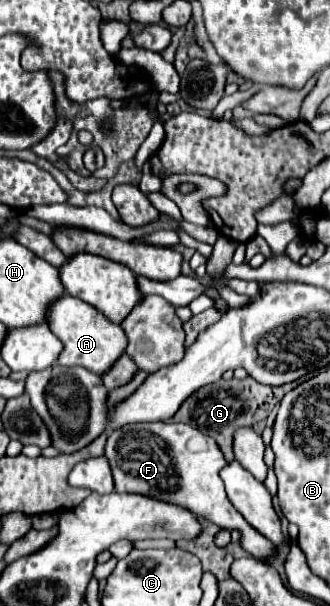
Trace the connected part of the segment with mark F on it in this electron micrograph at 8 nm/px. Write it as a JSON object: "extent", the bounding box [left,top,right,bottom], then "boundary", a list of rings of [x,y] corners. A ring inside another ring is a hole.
{"extent":[106,422,278,564],"boundary":[[[176,422],[122,426],[108,436],[106,458],[112,468],[116,492],[144,494],[168,504],[182,506],[198,518],[210,520],[220,528],[238,530],[242,548],[266,564],[278,556],[278,548],[258,530],[254,530],[228,500],[224,482],[220,478],[220,470],[226,466],[226,458],[218,444],[198,428]]]}

